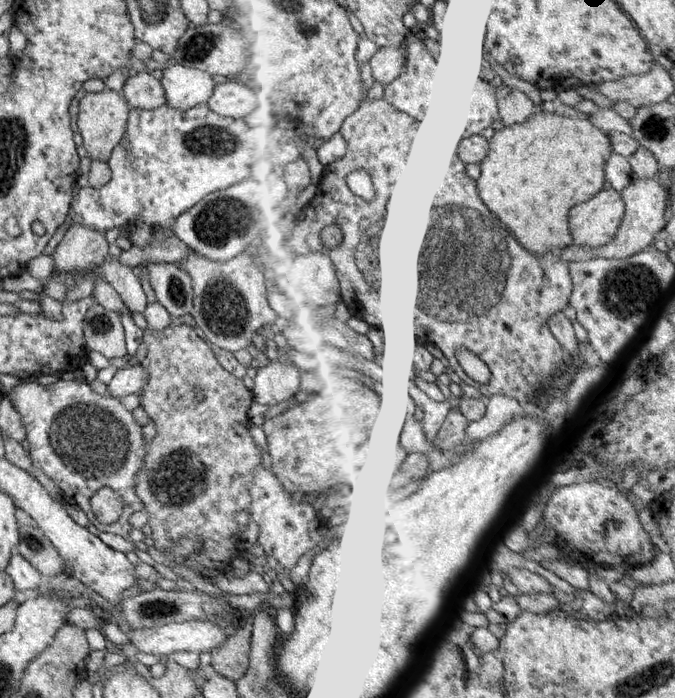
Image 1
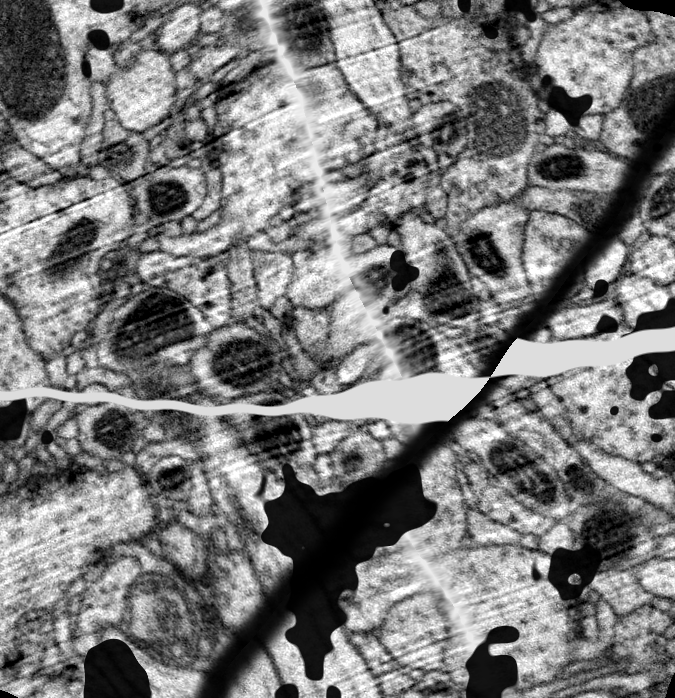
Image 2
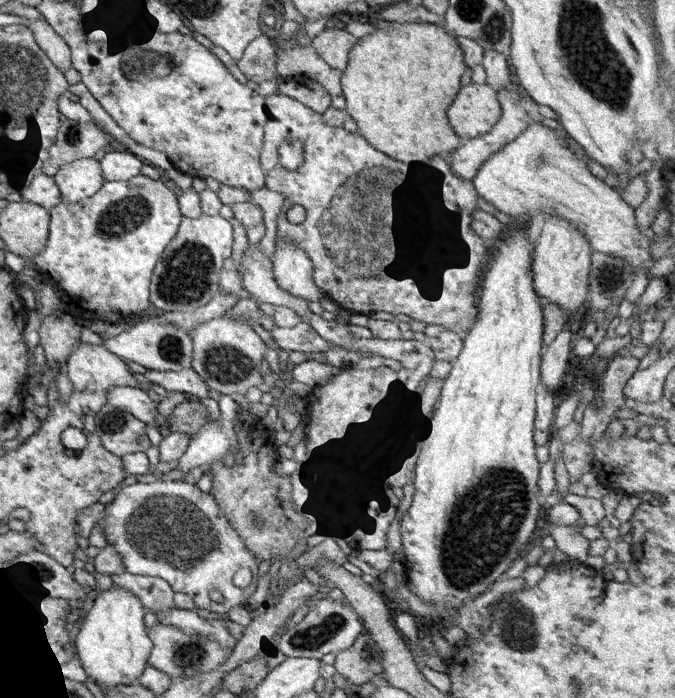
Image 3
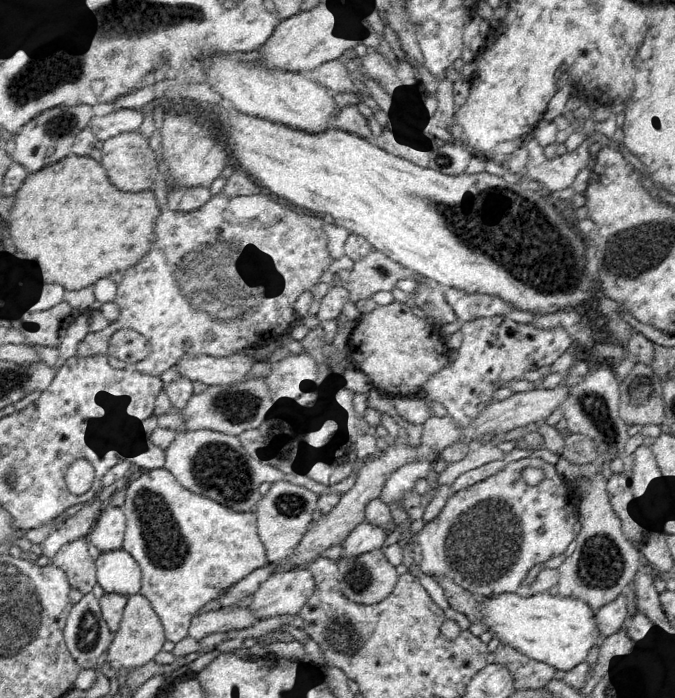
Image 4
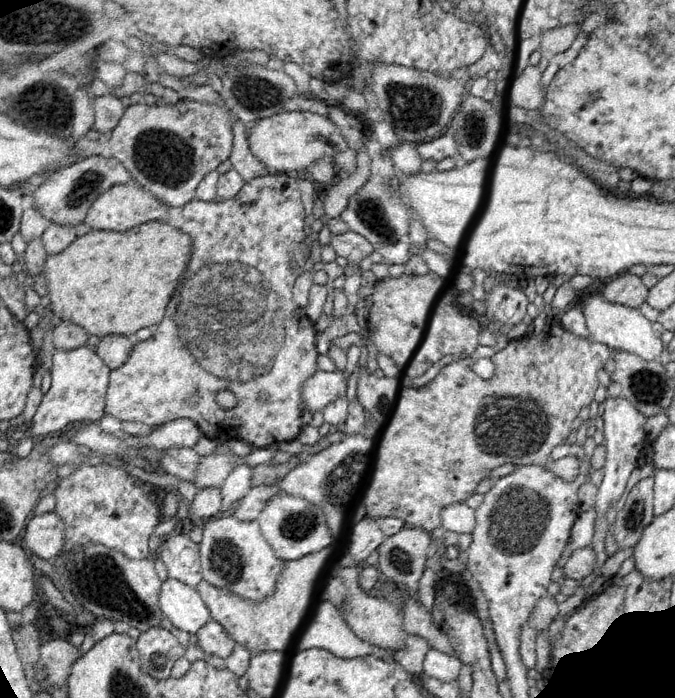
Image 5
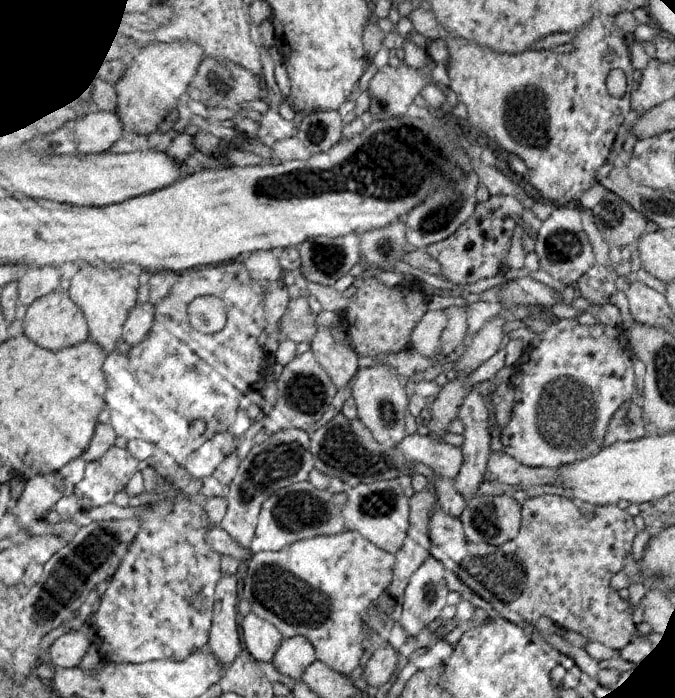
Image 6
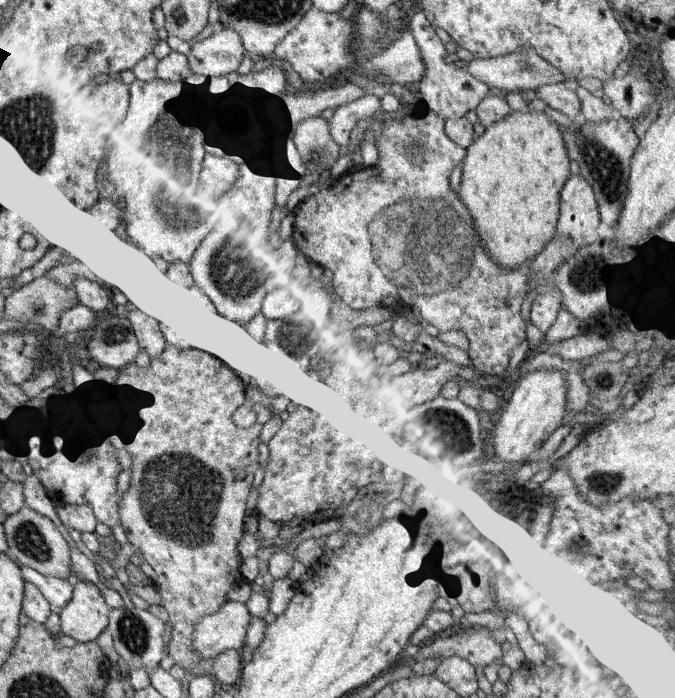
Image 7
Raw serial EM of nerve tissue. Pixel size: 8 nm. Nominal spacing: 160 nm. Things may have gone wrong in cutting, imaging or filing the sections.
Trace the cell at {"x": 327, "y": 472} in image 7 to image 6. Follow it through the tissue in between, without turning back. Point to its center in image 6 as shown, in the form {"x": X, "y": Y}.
{"x": 378, "y": 318}

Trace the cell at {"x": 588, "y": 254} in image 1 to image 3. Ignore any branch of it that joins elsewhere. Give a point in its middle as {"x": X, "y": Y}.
{"x": 466, "y": 159}

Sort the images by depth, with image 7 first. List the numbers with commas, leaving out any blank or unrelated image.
7, 5, 1, 3, 4, 6, 2

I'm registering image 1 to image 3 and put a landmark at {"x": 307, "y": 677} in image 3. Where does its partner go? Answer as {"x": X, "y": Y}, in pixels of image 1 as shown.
{"x": 158, "y": 639}

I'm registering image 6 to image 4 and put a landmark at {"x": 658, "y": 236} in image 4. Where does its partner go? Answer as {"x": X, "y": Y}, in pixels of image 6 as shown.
{"x": 536, "y": 73}

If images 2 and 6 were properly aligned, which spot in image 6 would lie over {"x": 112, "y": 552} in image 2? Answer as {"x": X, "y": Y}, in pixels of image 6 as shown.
{"x": 279, "y": 60}

